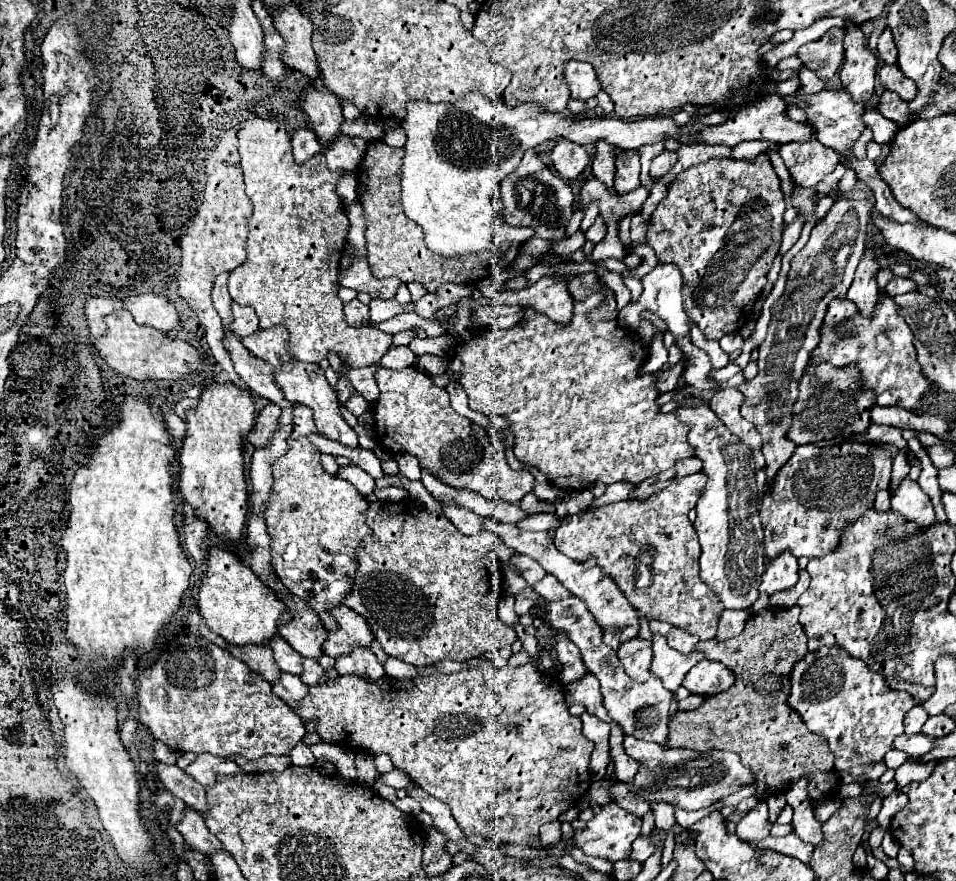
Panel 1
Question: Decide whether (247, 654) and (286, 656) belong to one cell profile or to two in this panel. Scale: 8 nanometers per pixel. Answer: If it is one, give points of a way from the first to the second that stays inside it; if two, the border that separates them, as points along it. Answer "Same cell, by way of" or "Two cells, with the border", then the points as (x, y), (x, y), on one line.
Two cells, with the border (267, 645), (268, 647), (270, 647), (270, 649), (272, 649), (273, 658), (276, 660), (277, 666), (280, 667), (280, 669), (283, 672)

